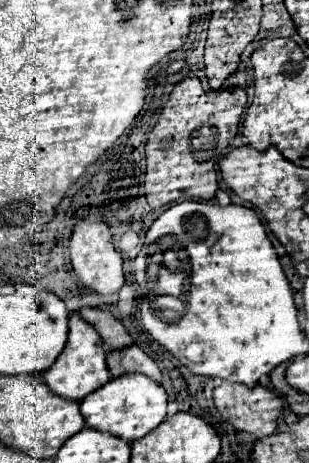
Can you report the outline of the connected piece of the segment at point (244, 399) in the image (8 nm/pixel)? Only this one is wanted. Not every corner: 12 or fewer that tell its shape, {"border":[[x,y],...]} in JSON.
{"border":[[223,382],[213,400],[237,430],[271,436],[283,398]]}

